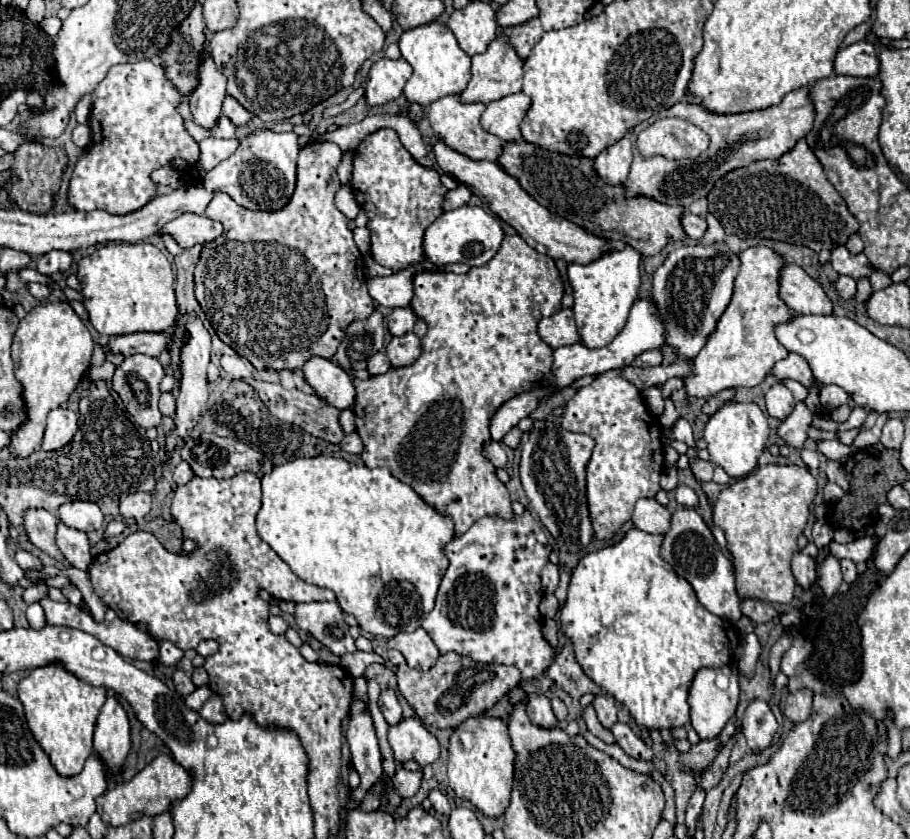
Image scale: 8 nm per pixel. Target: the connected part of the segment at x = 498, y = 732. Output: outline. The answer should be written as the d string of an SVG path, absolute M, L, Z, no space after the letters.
M490 715L468 717L450 737L448 747L448 779L454 793L468 799L484 815L500 817L508 803L514 781L516 753L510 743L506 721Z

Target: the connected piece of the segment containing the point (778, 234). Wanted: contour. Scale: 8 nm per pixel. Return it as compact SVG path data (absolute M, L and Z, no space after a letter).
M798 139L798 143L780 159L754 161L748 167L734 169L724 177L720 177L716 187L708 193L708 211L720 221L726 235L736 235L740 239L760 237L760 239L786 241L804 245L816 253L820 249L834 249L836 245L844 245L846 239L858 231L858 221L850 215L844 199L826 179L820 161L810 151L804 139Z

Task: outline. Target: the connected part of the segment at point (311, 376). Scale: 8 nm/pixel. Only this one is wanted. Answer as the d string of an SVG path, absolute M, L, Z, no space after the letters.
M310 357L302 371L312 389L330 405L338 409L354 407L356 391L352 385L352 377L338 363L324 357Z

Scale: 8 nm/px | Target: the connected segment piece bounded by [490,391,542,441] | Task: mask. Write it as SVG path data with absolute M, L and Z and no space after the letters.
M532 391L532 393L522 393L510 401L506 401L490 419L490 433L494 441L502 441L502 437L518 425L522 417L528 417L536 407L542 391Z

